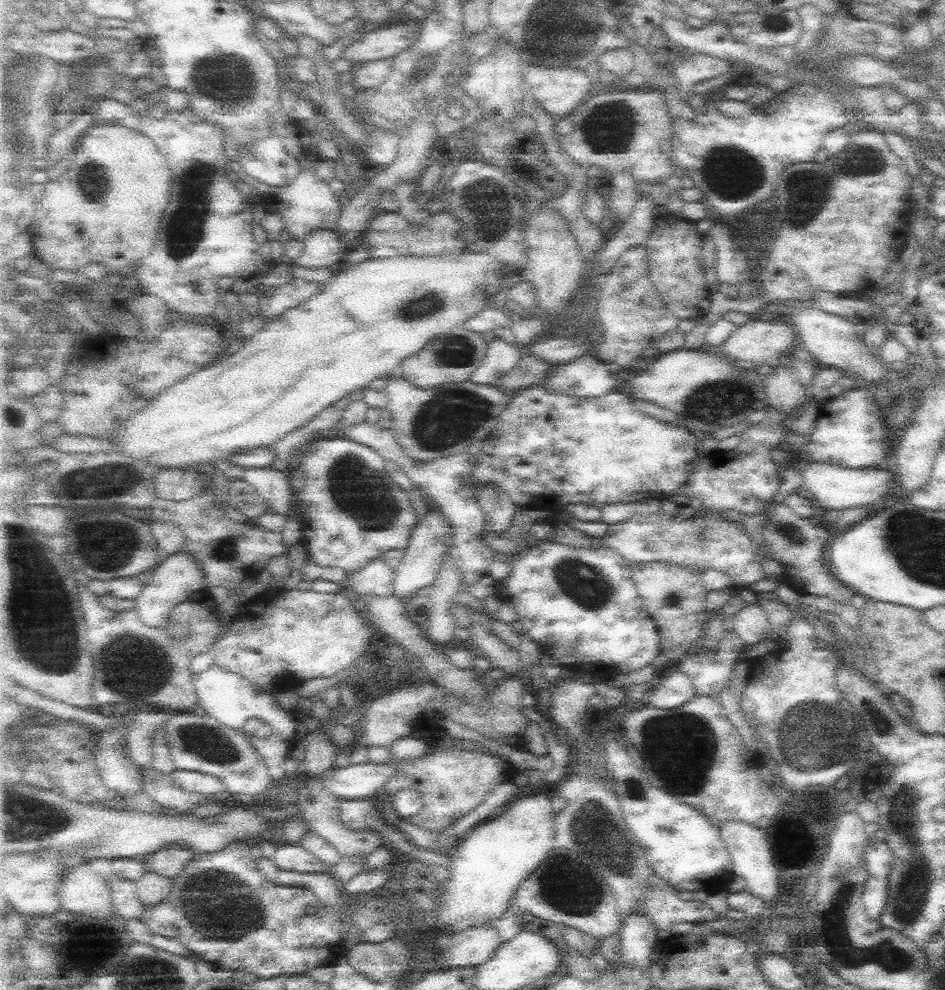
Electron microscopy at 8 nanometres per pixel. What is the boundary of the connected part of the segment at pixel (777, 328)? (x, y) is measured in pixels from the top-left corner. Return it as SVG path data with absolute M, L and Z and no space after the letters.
M780 311L772 320L749 320L738 326L730 337L722 343L719 352L732 360L735 365L744 364L748 367L775 366L779 357L786 352L788 346L798 346L799 335L796 326Z

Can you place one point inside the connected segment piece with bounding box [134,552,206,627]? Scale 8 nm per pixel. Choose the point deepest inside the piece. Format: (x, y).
(174, 581)

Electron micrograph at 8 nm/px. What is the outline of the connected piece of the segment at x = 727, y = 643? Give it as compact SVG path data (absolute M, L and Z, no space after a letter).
M734 630L726 631L716 655L700 655L691 650L674 666L692 679L697 696L720 697L731 682L734 666L744 648L742 638Z

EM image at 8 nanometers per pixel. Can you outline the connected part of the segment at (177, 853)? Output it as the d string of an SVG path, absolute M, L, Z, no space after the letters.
M166 846L160 848L158 852L154 852L147 859L148 870L168 878L179 876L188 864L188 861L194 857L194 850L186 848L186 846Z

